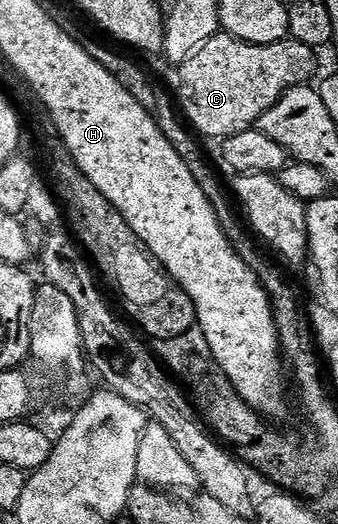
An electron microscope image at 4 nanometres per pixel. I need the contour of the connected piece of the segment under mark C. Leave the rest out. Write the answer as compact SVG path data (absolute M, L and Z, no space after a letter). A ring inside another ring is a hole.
M221 30L198 54L179 64L179 111L201 137L213 136L220 142L225 136L242 134L259 125L260 116L287 92L311 81L308 79L316 72L316 56L313 48L291 38L277 44L247 44Z

